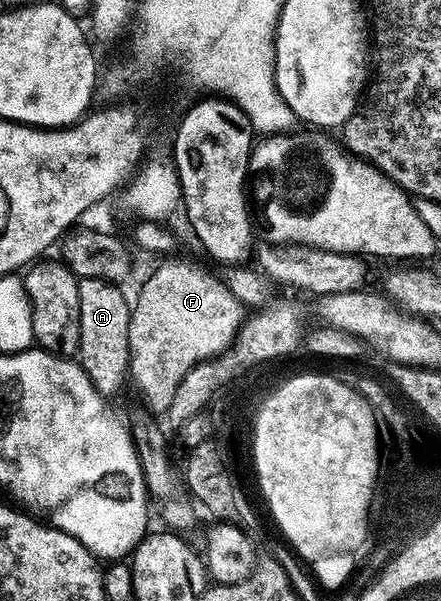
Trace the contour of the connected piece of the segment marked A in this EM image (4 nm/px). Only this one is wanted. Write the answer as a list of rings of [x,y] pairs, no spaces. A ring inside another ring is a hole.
[[[99,278],[78,279],[80,296],[80,332],[76,361],[82,365],[84,372],[101,394],[113,396],[125,382],[128,382],[130,368],[130,345],[128,344],[128,324],[130,323],[131,299],[122,295],[123,287]]]

